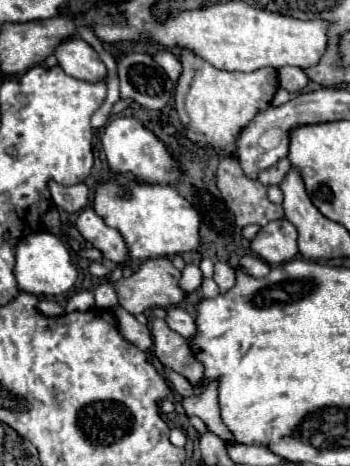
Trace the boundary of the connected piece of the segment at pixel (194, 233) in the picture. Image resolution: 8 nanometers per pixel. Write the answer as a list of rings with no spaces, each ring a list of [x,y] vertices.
[[[102,182],[96,188],[96,196],[94,196],[94,204],[92,208],[96,210],[96,214],[106,222],[106,226],[118,230],[128,246],[128,260],[130,262],[138,262],[138,260],[148,260],[148,258],[164,258],[164,256],[174,256],[174,254],[182,254],[182,252],[190,252],[196,250],[200,246],[200,214],[198,210],[186,200],[182,198],[172,186],[160,186],[160,184],[140,184],[134,188],[132,196],[128,200],[120,198],[120,188],[114,182]]]

